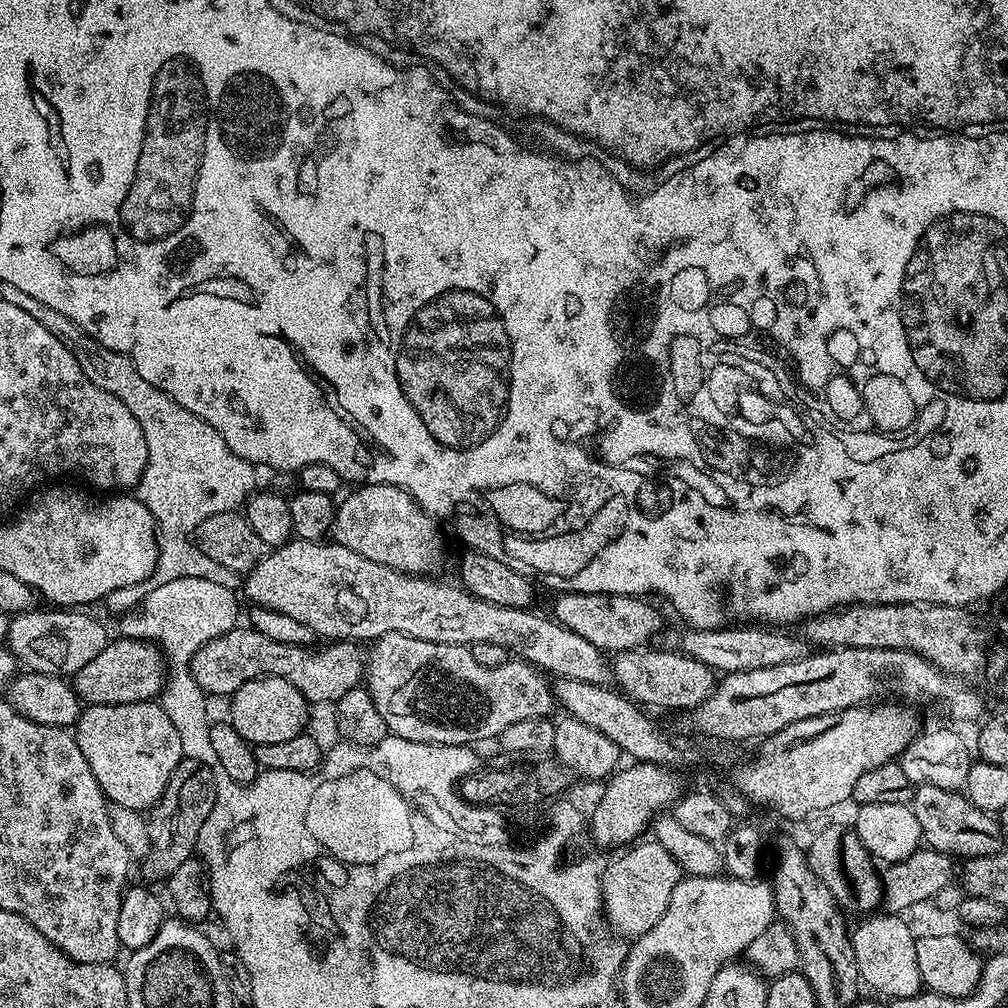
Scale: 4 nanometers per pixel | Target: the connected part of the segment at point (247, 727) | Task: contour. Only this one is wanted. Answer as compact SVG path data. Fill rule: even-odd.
M263 676L257 680L246 682L230 697L232 705L228 708L227 719L242 734L249 744L265 744L266 742L287 742L289 738L301 735L305 731L304 723L308 720L310 705L300 691L286 678Z

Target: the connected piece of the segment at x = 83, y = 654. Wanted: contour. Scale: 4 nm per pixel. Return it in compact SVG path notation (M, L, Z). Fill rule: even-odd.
M29 610L15 613L10 619L10 630L6 646L14 654L17 665L27 671L71 678L86 662L102 654L110 639L110 633L84 610Z

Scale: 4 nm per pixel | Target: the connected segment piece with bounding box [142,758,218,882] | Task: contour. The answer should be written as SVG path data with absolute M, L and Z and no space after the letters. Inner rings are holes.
M187 758L180 760L176 769L170 774L170 782L166 782L166 790L147 813L150 850L142 861L142 867L150 879L160 880L160 882L167 881L168 876L174 874L174 870L178 870L178 866L182 866L182 862L193 859L198 842L198 830L202 830L202 822L206 822L206 818L214 806L214 798L218 794L218 780L217 777L212 777L212 772L213 769L200 760Z

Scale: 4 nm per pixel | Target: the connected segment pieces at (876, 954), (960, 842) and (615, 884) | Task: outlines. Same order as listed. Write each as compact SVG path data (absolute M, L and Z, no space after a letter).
M881 914L867 917L867 921L851 933L858 977L865 987L867 985L878 992L879 997L886 996L888 1000L912 997L923 989L918 971L917 940L898 914Z
M921 784L913 791L910 807L914 810L914 818L918 818L918 826L922 826L923 843L947 856L953 858L985 856L999 852L1005 847L1003 840L1005 837L1002 835L999 819L993 813L984 812L978 806L971 804L963 791L951 792L950 790L942 790L942 786Z
M655 839L633 843L621 852L624 853L617 860L607 861L604 874L600 877L604 912L611 927L621 937L635 938L646 934L646 930L650 930L654 922L662 918L666 906L670 904L670 894L674 894L674 886L678 886L682 873L678 862L674 862L674 858L670 858L667 850L657 844Z

